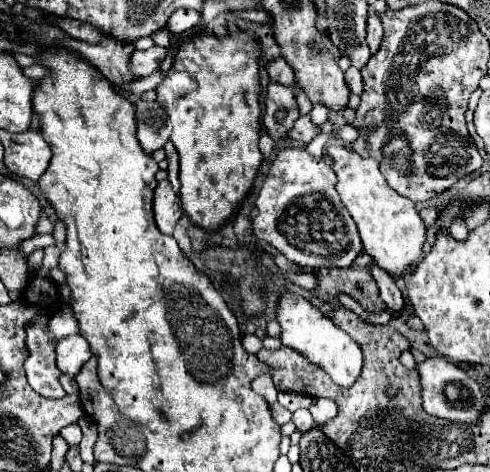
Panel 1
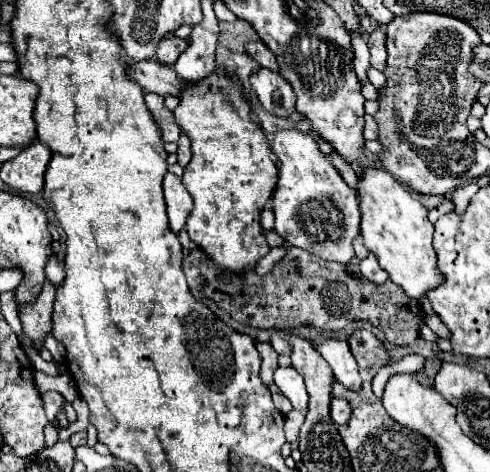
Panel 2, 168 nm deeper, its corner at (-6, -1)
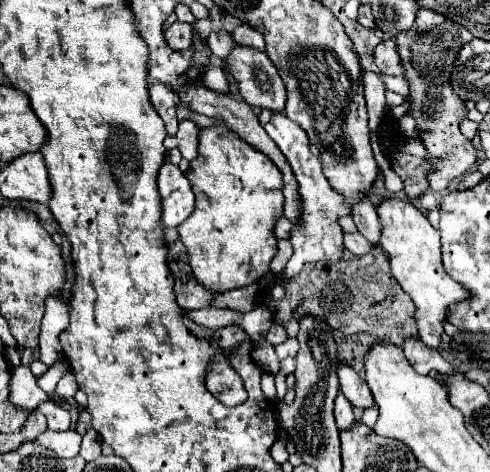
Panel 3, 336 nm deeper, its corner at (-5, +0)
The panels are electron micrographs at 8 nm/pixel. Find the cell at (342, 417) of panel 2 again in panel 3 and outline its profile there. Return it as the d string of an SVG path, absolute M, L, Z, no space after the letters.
M339 392L339 396L335 398L335 420L337 420L337 428L349 428L357 418L357 412L353 408L353 404Z

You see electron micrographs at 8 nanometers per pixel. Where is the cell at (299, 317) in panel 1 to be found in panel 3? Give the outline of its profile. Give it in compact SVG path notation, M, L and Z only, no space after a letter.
M339 362L339 384L341 384L341 392L345 394L345 398L355 406L355 408L369 408L373 406L373 396L371 390L367 388L367 382L345 362Z

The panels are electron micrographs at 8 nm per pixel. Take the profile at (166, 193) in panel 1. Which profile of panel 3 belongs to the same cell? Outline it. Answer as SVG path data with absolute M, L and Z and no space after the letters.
M165 162L159 170L159 194L163 206L163 224L167 228L179 226L187 216L191 216L195 208L193 190L185 178L185 174L171 162Z

